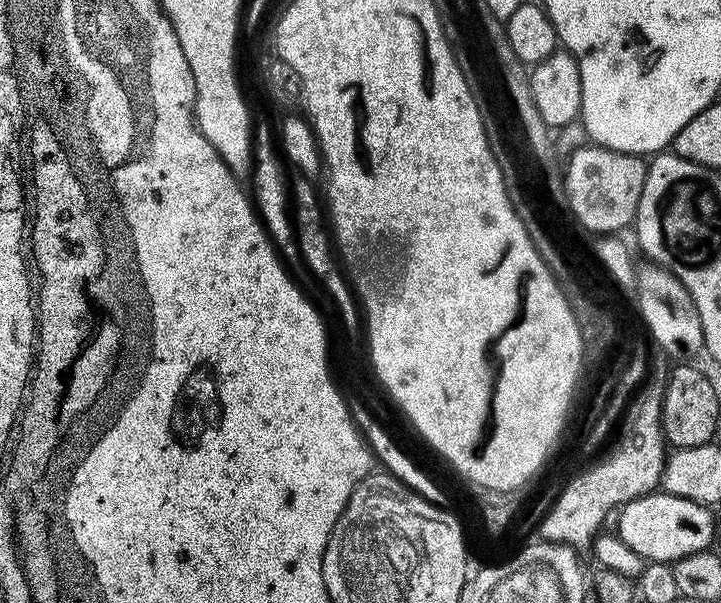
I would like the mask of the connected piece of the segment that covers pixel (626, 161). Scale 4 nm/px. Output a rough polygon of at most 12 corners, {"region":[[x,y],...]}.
{"region":[[599,146],[566,160],[592,230],[619,234],[641,211],[645,157]]}

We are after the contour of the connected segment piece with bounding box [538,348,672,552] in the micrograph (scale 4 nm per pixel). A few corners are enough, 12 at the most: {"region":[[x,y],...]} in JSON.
{"region":[[651,351],[626,446],[571,485],[539,528],[589,549],[612,510],[659,489],[671,357]]}

